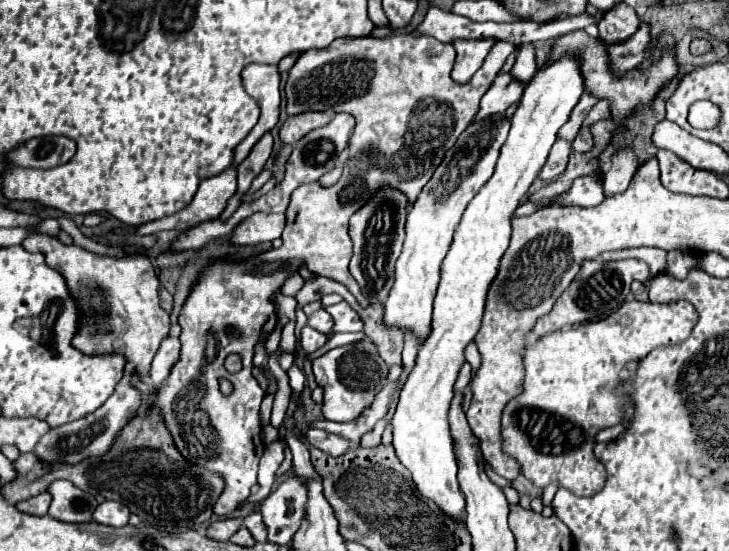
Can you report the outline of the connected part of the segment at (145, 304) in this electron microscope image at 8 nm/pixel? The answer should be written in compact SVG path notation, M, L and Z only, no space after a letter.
M31 234L23 240L23 248L27 252L41 252L45 256L45 262L49 268L57 270L69 288L69 294L77 298L77 310L79 310L79 326L71 340L71 344L83 352L83 354L121 354L125 356L125 362L129 362L135 370L135 376L139 380L145 380L149 376L151 360L157 354L161 342L169 336L171 320L169 314L161 308L159 300L159 280L153 272L151 260L145 256L129 256L129 258L99 258L81 246L67 246L61 244L55 236L45 234Z

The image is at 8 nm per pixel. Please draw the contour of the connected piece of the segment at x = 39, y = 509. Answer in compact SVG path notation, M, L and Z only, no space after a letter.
M39 494L35 498L27 498L23 502L17 504L17 508L21 512L27 512L27 514L35 514L35 516L45 516L47 514L47 508L51 504L51 494Z

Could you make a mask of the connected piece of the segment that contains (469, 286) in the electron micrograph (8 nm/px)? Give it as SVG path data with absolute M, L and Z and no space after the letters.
M563 54L551 66L537 68L529 80L523 98L511 118L509 138L501 148L495 174L479 190L467 206L453 244L441 264L441 282L435 296L431 332L419 348L417 362L409 374L399 404L393 416L393 446L397 458L411 472L413 482L425 498L431 498L439 508L451 516L463 516L463 494L457 482L457 462L451 450L451 434L447 412L453 400L453 384L461 366L465 364L465 346L481 328L487 292L499 272L499 260L505 254L511 238L511 218L523 196L539 176L551 146L557 140L559 128L569 120L571 110L583 94L581 60L573 54Z

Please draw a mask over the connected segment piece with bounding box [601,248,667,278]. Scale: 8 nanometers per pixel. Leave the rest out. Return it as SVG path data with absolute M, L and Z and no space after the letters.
M629 248L629 250L619 250L619 252L607 252L601 256L603 260L625 260L625 258L645 260L649 264L650 278L662 273L667 264L667 252L659 248Z

